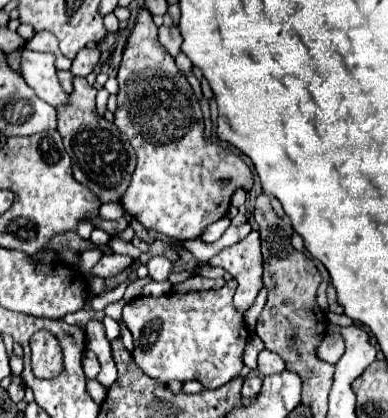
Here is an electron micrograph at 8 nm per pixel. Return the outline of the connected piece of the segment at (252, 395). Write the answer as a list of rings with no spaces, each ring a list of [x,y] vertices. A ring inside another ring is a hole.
[[[255,374],[247,376],[245,384],[243,384],[243,398],[247,402],[253,402],[259,396],[259,392],[261,392],[261,378],[255,376]]]

